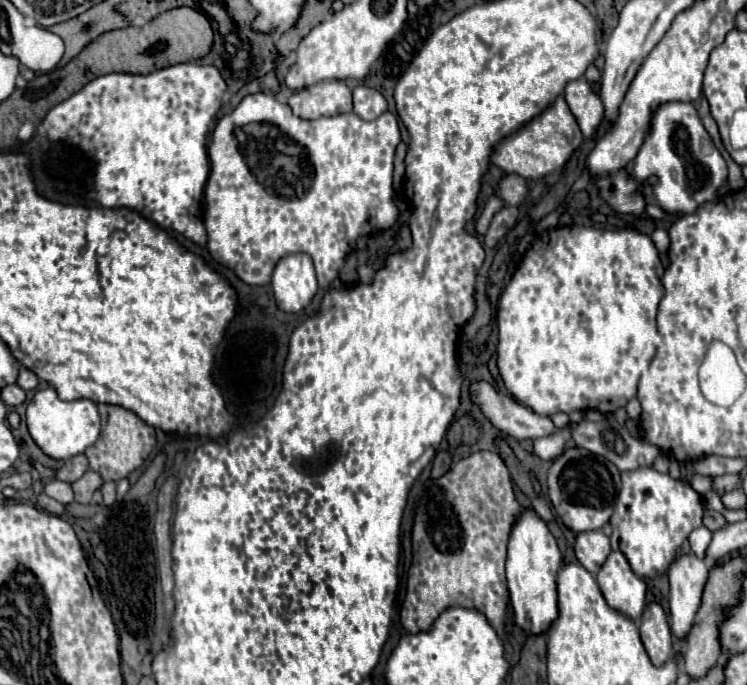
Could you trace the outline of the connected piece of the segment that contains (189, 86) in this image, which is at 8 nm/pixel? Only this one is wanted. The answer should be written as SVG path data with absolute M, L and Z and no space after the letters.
M179 63L173 67L159 69L149 75L127 75L111 73L89 81L69 99L55 105L43 119L43 127L53 141L69 141L81 147L95 165L95 189L91 199L103 207L119 209L127 207L143 213L145 219L153 221L163 229L175 229L197 245L207 243L207 233L199 215L201 197L209 177L207 133L221 107L221 95L227 83L215 65Z

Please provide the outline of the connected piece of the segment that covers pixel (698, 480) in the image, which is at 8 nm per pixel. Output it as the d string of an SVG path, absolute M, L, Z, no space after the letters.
M694 474L690 483L695 491L697 491L700 495L703 495L704 493L712 489L713 477Z

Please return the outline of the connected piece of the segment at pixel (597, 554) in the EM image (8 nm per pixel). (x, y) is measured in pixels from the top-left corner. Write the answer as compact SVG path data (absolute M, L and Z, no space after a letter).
M585 531L577 535L575 556L591 575L599 573L609 553L611 553L609 537L603 535L601 531Z

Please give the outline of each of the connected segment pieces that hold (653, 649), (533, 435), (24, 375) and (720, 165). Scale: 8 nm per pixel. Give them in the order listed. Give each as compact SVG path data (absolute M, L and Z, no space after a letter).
M651 603L643 611L643 617L639 623L639 635L651 663L663 665L673 651L673 639L671 639L667 615L659 603Z
M477 381L469 385L471 401L483 411L483 415L505 435L519 441L537 439L557 431L549 417L537 415L527 405L517 403L513 397L497 393L487 381Z
M21 367L21 369L19 369L17 385L19 385L21 389L25 389L25 391L35 389L35 387L37 387L37 383L39 383L39 379L37 379L37 375L35 375L35 373L31 373L31 371L29 371L29 369L25 369L25 367Z
M671 101L671 103L661 103L651 117L649 123L649 133L637 151L633 159L633 177L639 183L645 183L649 177L657 177L657 183L651 187L659 207L669 213L669 215L685 215L685 213L695 213L699 205L707 201L717 201L719 199L719 189L727 181L727 163L713 145L709 133L705 131L697 109L693 103L681 103L681 101Z

